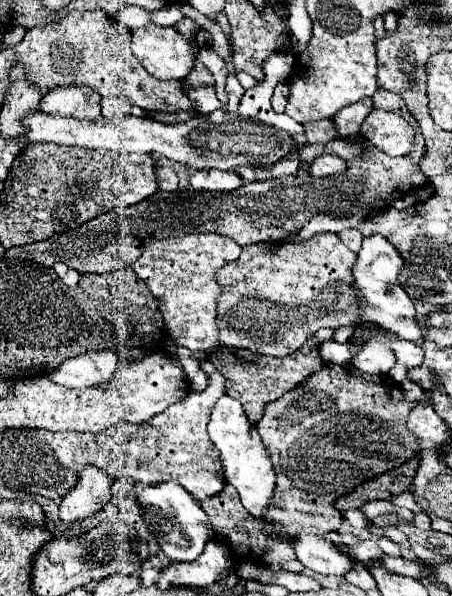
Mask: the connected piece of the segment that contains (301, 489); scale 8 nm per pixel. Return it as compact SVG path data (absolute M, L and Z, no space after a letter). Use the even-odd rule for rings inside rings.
M325 364L319 372L315 372L313 376L309 376L305 382L301 382L299 386L295 386L293 390L285 392L281 398L277 398L275 402L269 402L265 406L265 414L263 418L255 424L257 426L257 432L261 434L263 438L263 444L265 448L269 450L271 454L271 460L273 460L273 466L277 468L277 488L275 488L275 496L273 496L273 504L269 506L269 516L273 516L273 520L277 520L277 524L281 524L281 528L285 528L285 532L309 532L309 534L327 534L327 532L333 532L341 526L343 522L343 516L337 508L333 508L333 502L343 496L345 492L353 490L357 484L373 478L373 476L379 476L381 472L389 472L401 464L405 464L407 460L415 458L419 452L421 452L421 444L419 440L407 430L407 416L411 412L411 408L415 408L417 404L421 404L421 400L417 402L407 402L405 396L403 396L403 390L401 386L389 378L389 376L377 376L377 374L367 374L367 372L357 372L357 368L353 368L351 364Z

